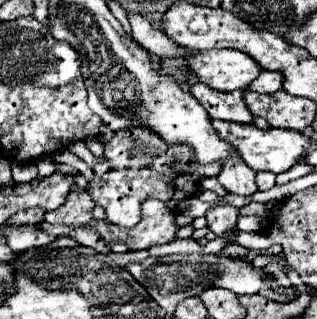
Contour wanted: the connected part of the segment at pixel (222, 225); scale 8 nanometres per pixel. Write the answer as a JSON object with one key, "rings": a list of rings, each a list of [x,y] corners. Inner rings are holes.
{"rings":[[[219,203],[215,207],[211,207],[207,213],[207,227],[215,233],[215,235],[223,235],[227,231],[237,229],[237,217],[239,217],[239,209],[229,205],[229,203]]]}

